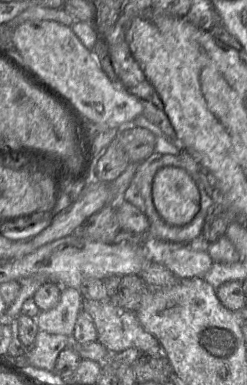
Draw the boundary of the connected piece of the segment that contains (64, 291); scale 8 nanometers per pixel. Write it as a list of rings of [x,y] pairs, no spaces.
[[[62,287],[58,304],[48,311],[40,311],[35,318],[39,330],[71,337],[82,304],[79,289]]]

